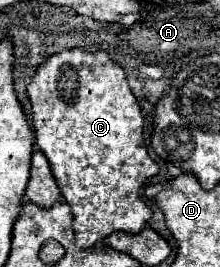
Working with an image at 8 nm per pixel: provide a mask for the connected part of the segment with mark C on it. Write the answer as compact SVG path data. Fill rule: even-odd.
M71 48L51 54L29 82L29 100L35 126L35 142L47 156L51 172L59 184L65 202L71 206L75 244L79 248L93 248L113 232L137 234L151 218L151 210L139 198L143 182L159 172L159 166L149 158L143 140L141 108L127 84L123 68L109 58L105 50L85 52ZM67 52L73 58L67 58Z

